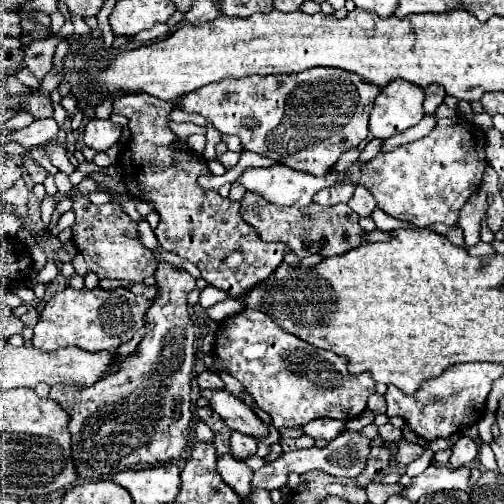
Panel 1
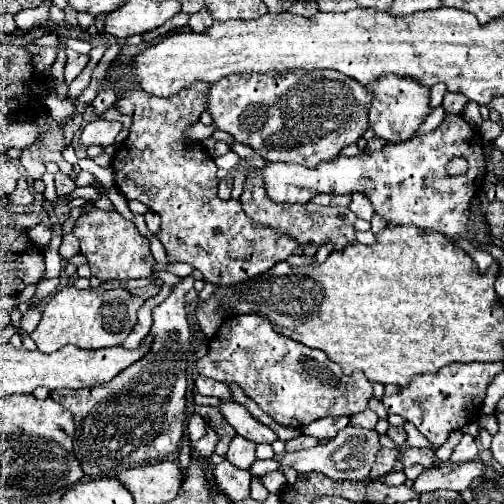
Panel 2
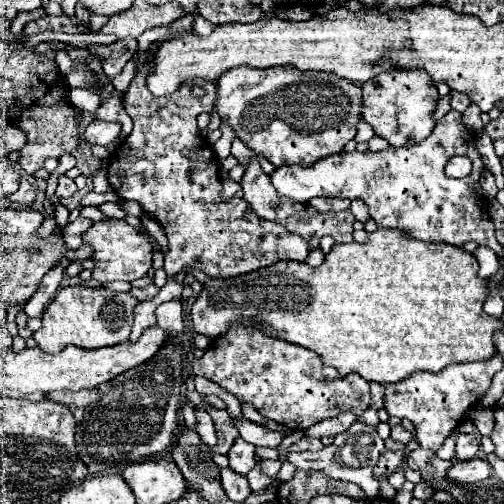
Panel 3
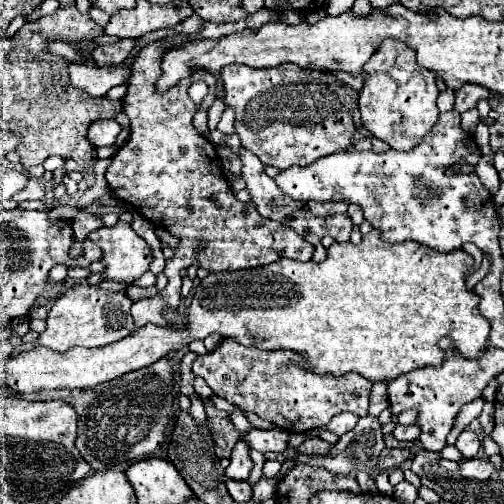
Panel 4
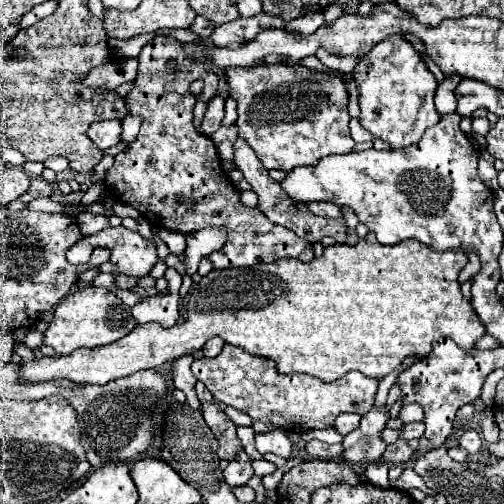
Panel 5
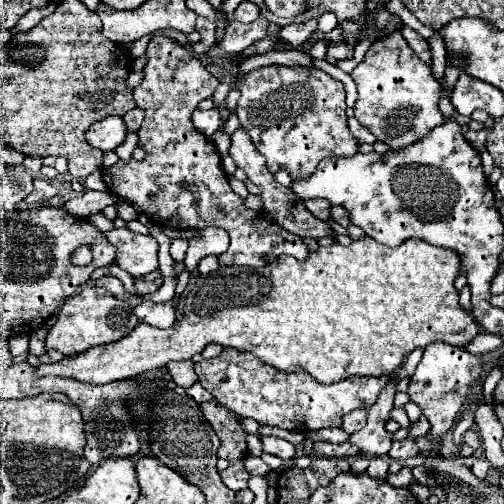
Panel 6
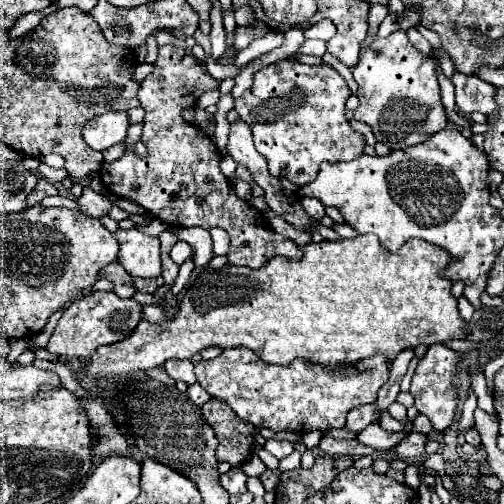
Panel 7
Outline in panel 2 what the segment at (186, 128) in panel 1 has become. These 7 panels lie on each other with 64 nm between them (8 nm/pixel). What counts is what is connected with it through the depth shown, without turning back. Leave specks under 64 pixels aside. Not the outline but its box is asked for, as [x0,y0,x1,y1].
[185,122,217,141]

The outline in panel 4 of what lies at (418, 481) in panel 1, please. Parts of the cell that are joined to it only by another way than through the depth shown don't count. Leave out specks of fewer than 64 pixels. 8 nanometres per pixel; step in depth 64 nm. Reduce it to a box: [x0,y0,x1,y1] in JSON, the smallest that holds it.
[460,460,496,480]

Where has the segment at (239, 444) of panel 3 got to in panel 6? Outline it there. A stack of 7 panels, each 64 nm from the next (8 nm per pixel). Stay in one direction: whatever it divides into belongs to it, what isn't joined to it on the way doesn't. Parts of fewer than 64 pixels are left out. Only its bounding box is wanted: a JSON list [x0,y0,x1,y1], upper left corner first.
[220,460,250,492]

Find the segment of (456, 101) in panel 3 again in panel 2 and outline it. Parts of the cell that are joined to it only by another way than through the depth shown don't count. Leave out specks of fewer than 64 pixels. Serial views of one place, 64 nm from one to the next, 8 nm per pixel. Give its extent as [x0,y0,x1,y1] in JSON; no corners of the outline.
[444,92,468,114]

